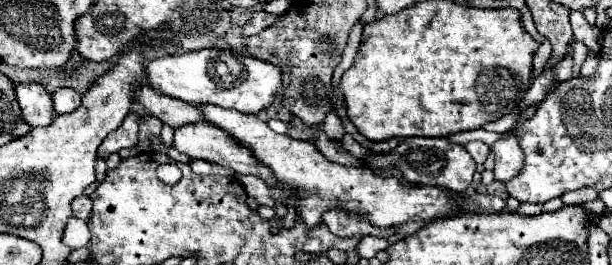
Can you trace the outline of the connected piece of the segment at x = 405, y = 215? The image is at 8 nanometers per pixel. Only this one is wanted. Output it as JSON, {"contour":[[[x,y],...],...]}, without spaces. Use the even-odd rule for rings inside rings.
{"contour":[[[200,107],[206,121],[228,131],[240,145],[248,147],[258,161],[268,165],[278,183],[286,185],[290,193],[272,189],[278,203],[286,207],[296,207],[296,213],[314,227],[322,221],[322,213],[334,205],[348,211],[362,211],[374,223],[374,227],[392,227],[408,221],[430,221],[436,215],[448,215],[454,207],[462,211],[472,211],[472,203],[464,201],[456,205],[448,199],[448,191],[440,187],[404,187],[394,177],[378,177],[368,167],[342,167],[328,161],[312,143],[290,139],[288,135],[276,135],[264,121],[256,115],[238,115],[238,111],[226,111],[222,107]]]}

